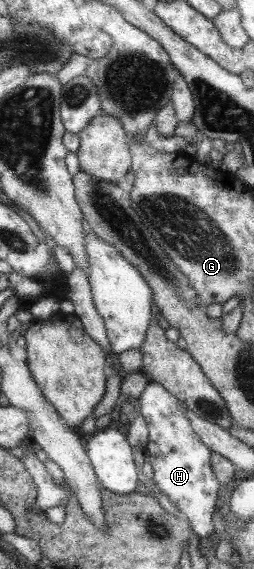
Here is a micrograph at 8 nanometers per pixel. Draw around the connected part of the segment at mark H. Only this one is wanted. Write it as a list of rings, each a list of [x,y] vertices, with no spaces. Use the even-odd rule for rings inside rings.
[[[151,382],[138,396],[134,406],[135,412],[139,412],[146,422],[148,444],[145,455],[146,461],[152,466],[152,479],[156,487],[191,524],[191,531],[198,538],[204,538],[213,532],[210,516],[214,510],[220,482],[213,474],[212,461],[209,459],[212,452],[193,431],[189,420],[186,420],[182,405],[162,386]]]

